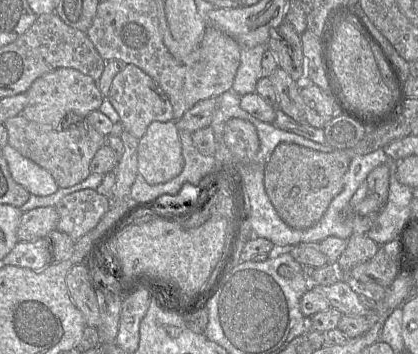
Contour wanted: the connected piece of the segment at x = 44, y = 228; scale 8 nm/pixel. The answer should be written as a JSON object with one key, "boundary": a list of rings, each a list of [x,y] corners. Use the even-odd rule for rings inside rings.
{"boundary":[[[38,207],[22,213],[17,229],[18,240],[30,242],[45,238],[49,232],[57,229],[58,218],[55,207]]]}

